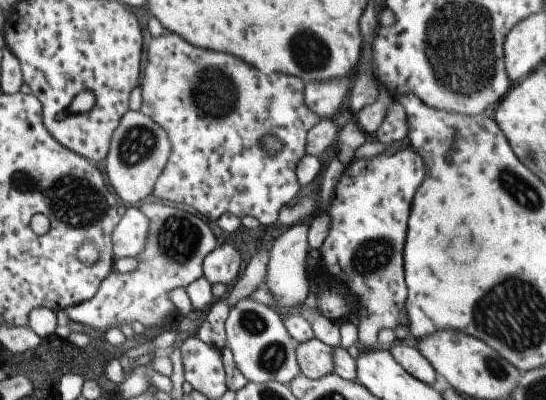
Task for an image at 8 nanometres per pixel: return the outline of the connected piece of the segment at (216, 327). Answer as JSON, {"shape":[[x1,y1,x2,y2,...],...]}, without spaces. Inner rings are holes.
{"shape":[[225,296,214,300,214,303,203,312,202,321,199,323,195,335,197,335,205,344,223,348,226,344,224,333,225,317,228,313,228,304]]}

